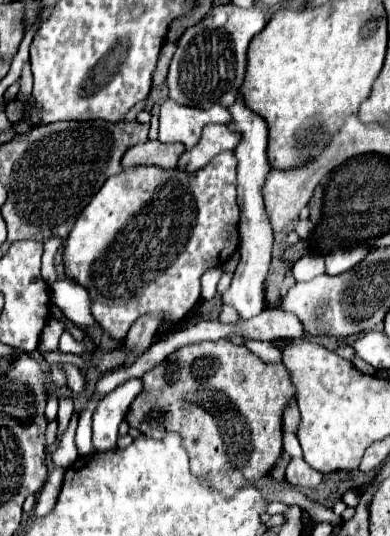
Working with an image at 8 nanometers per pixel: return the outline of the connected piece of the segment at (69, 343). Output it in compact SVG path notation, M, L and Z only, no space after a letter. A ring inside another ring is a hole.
M68 331L62 333L62 341L60 341L60 351L62 353L74 353L74 355L84 355L84 343L76 341Z

